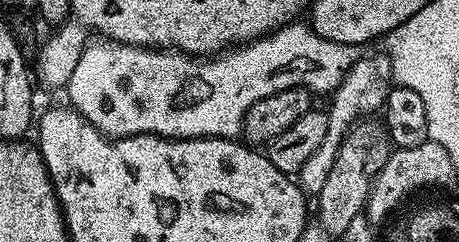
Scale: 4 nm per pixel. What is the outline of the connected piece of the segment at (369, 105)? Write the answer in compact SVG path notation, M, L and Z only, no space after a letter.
M379 50L372 56L360 55L356 59L354 66L345 74L345 78L335 87L335 91L330 93L331 105L326 105L325 108L327 113L325 142L321 142L317 154L313 154L297 174L297 183L304 193L317 194L321 186L325 186L325 177L333 166L333 158L341 142L347 137L348 130L359 120L374 117L386 104L387 95L391 93L392 87L391 57L386 51Z

